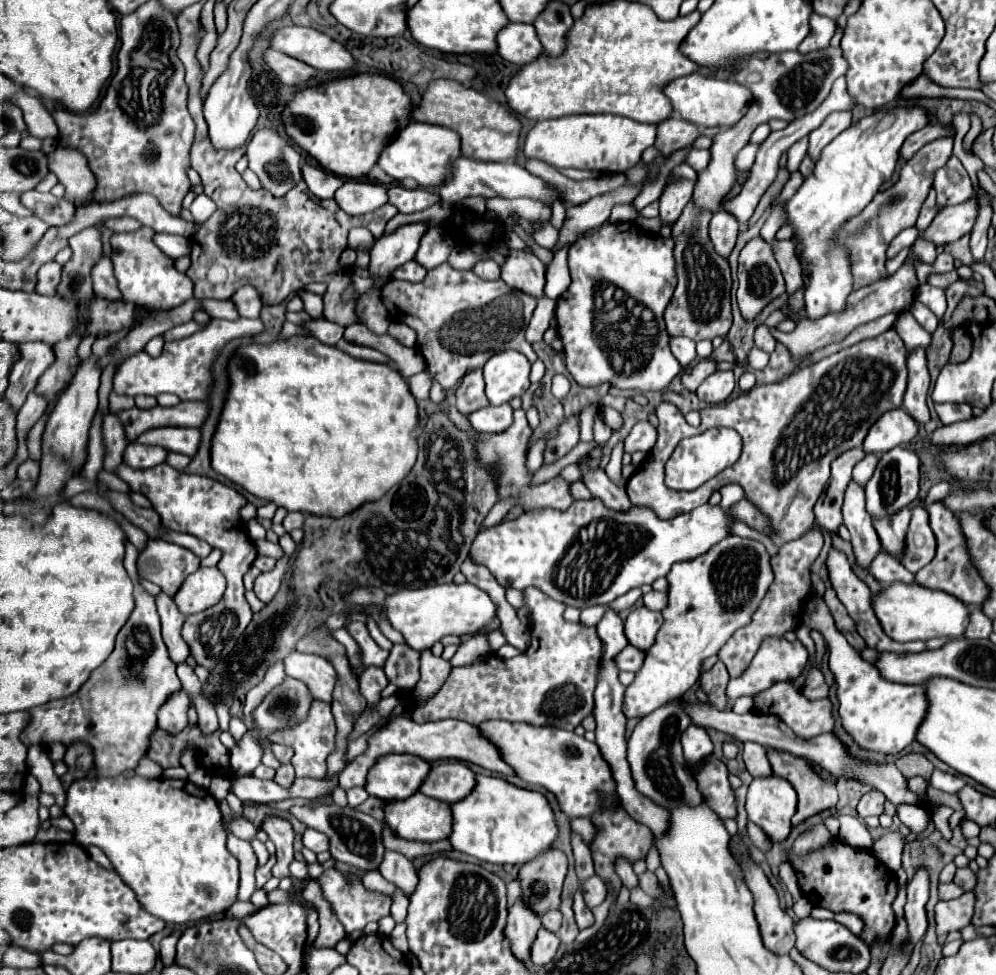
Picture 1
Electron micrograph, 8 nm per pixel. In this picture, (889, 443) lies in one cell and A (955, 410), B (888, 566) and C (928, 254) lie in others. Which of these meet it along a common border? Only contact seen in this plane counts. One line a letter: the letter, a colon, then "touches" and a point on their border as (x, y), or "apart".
A: apart
B: apart
C: apart

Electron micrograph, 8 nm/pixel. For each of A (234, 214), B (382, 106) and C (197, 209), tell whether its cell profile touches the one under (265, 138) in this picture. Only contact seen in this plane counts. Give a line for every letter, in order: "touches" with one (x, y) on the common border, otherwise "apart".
A: touches (278, 196)
B: touches (291, 142)
C: apart

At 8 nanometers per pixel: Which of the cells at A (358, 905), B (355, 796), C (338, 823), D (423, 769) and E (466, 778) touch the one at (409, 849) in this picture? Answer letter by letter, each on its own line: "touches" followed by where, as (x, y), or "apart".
A: apart
B: apart
C: touches (382, 838)
D: apart
E: apart

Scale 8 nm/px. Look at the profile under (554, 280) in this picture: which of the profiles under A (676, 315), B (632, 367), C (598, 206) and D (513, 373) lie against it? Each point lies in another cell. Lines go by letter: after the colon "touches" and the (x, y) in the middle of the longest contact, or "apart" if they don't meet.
A: apart
B: touches (569, 274)
C: touches (561, 249)
D: apart

